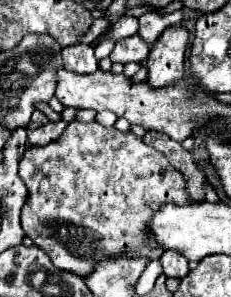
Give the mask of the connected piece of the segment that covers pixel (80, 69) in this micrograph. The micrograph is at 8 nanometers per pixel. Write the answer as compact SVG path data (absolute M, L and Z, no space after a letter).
M73 44L63 48L63 64L67 70L75 72L75 74L91 74L95 72L97 66L97 58L93 54L91 46L85 44Z

